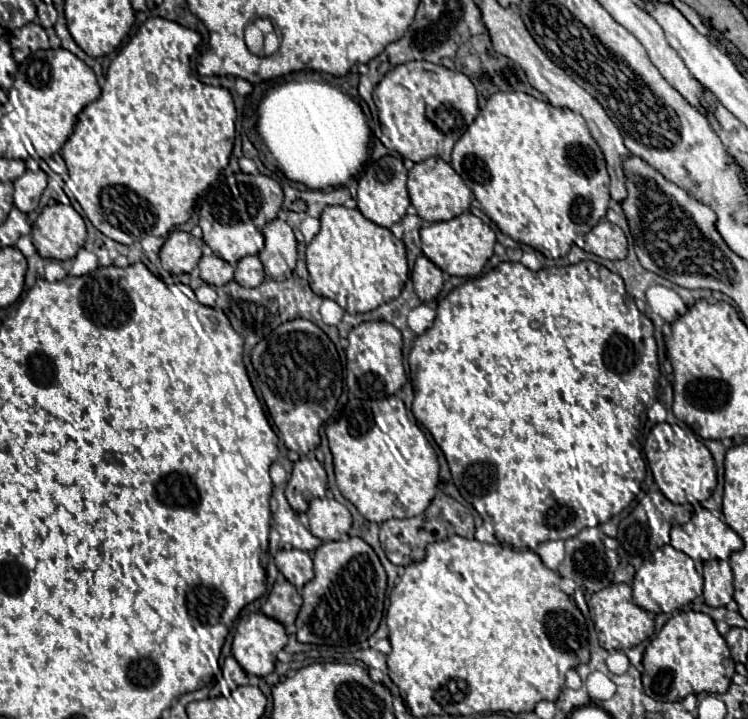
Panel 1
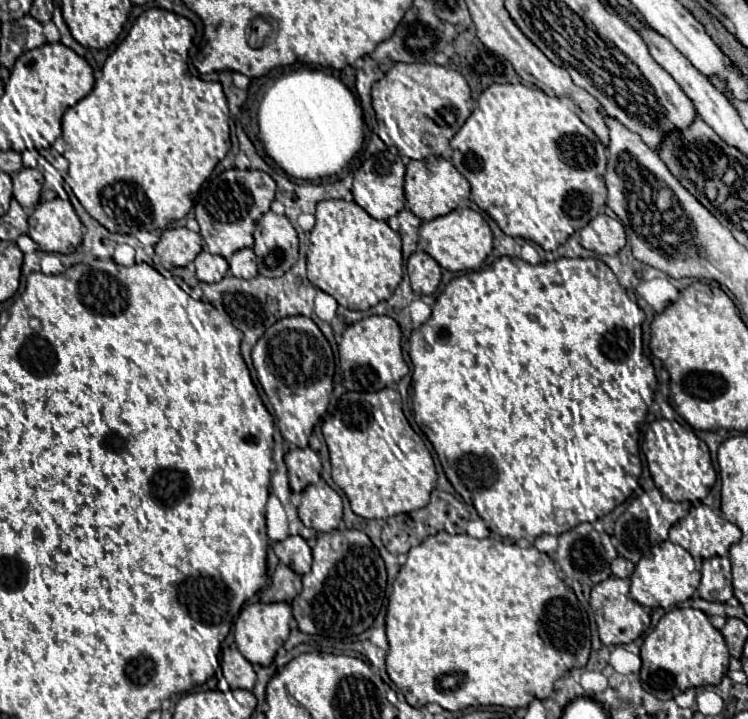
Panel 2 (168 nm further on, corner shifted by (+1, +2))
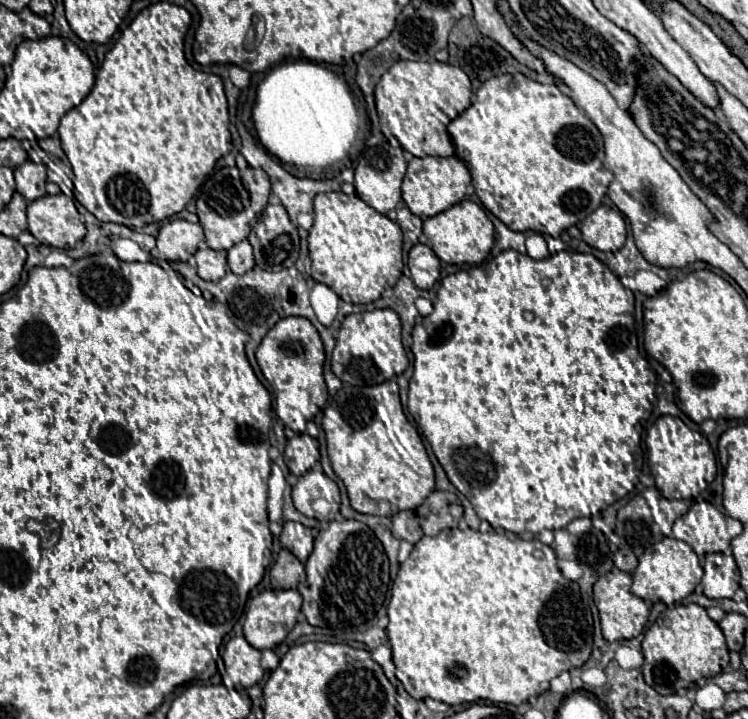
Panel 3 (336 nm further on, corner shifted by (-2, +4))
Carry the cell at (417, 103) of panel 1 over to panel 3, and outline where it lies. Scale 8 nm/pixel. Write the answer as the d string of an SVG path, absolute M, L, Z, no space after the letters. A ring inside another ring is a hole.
M398 60L375 86L375 102L382 133L399 140L403 150L419 158L453 156L455 148L447 124L471 106L471 82L459 66L437 60Z

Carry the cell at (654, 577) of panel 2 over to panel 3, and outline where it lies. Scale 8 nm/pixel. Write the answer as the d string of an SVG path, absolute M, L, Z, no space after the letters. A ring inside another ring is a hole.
M663 538L661 542L653 544L638 558L638 565L633 572L633 586L631 592L647 602L663 602L667 606L683 600L689 596L695 586L700 583L703 576L703 568L691 546L687 546L681 540L675 538Z

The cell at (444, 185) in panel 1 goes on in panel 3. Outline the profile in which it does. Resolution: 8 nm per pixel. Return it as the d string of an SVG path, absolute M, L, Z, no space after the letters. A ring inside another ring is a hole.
M451 156L451 158L411 158L407 164L407 174L403 178L403 200L407 208L419 216L419 218L429 218L439 212L449 210L451 206L459 204L465 198L465 184L469 186L471 174L465 166L463 160Z

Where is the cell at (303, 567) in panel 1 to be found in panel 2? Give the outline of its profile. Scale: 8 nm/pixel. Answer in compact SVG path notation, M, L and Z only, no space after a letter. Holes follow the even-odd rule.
M288 536L286 540L276 542L274 552L280 558L280 562L296 570L296 574L306 574L310 570L312 552L302 536Z

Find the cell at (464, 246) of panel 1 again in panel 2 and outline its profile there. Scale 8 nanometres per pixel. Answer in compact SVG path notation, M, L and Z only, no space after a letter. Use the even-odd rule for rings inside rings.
M472 208L452 210L446 216L420 224L420 250L430 254L442 268L450 272L476 270L492 252L492 230L482 214L474 212Z

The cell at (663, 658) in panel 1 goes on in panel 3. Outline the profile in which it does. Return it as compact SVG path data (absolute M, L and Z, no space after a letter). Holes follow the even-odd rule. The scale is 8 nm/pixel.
M697 604L667 608L655 620L655 624L647 630L647 634L643 638L643 656L645 656L643 678L651 688L655 688L663 696L677 694L679 686L687 686L687 684L681 684L681 680L691 678L691 682L697 682L699 678L713 678L713 676L717 676L729 668L729 650L725 644L725 636L721 632L719 624L709 618L707 610L703 606L697 606Z

